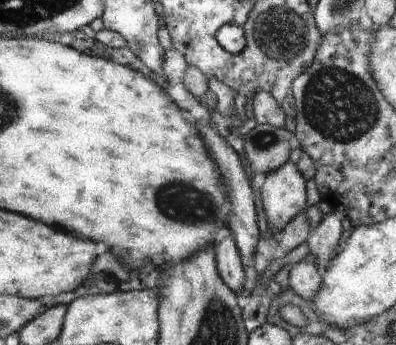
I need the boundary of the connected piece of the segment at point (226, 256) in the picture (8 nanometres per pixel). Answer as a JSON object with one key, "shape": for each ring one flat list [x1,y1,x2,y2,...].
{"shape":[[226,236,214,248,220,277,231,290,242,291,245,279,244,267,234,237]]}

